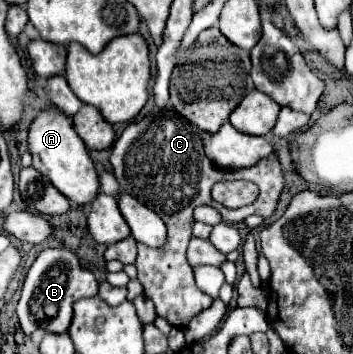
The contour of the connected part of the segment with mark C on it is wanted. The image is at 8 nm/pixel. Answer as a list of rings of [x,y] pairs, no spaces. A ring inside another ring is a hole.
[[[160,111],[148,113],[144,121],[130,123],[124,129],[120,139],[112,147],[110,163],[114,177],[120,183],[120,189],[140,199],[140,203],[156,211],[160,219],[166,223],[168,237],[162,247],[152,249],[146,245],[138,245],[138,281],[144,287],[144,295],[154,301],[158,317],[164,317],[172,327],[184,329],[192,317],[196,317],[212,305],[212,299],[196,287],[194,271],[186,261],[186,247],[190,241],[194,207],[210,205],[219,211],[224,221],[231,223],[242,222],[244,217],[254,214],[262,216],[264,220],[269,219],[275,212],[278,197],[284,187],[278,157],[270,153],[252,167],[230,171],[220,169],[206,157],[198,127],[194,127],[188,119],[182,119],[176,111]],[[226,179],[246,179],[260,187],[260,195],[252,203],[252,207],[228,209],[212,199],[210,191],[214,183]]]

